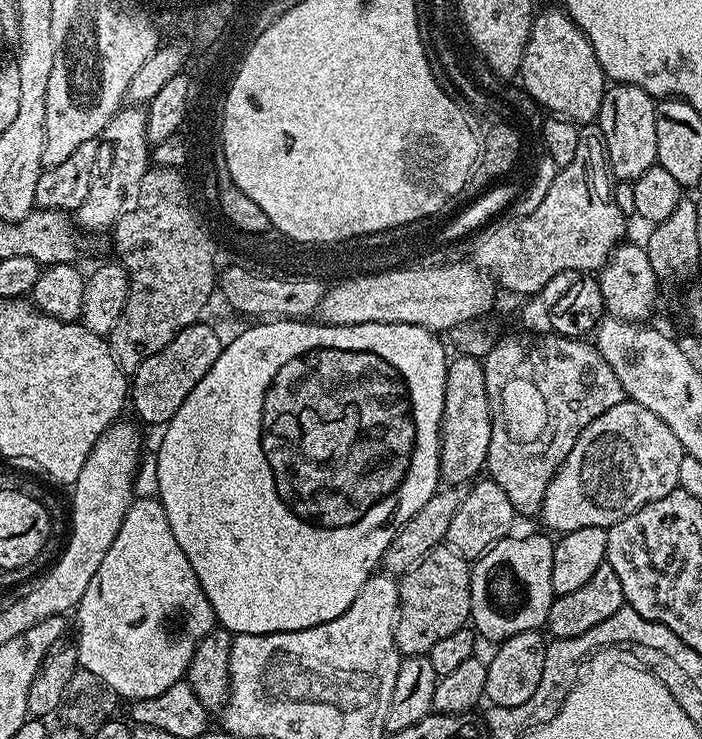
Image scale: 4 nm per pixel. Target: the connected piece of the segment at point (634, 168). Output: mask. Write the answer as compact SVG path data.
M613 83L605 87L598 123L604 135L608 171L617 181L637 180L657 163L658 137L654 134L655 117L656 100L646 90L633 84Z

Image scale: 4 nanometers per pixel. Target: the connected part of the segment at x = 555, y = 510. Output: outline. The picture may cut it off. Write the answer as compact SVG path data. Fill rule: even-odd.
M625 398L618 406L610 406L606 414L598 414L598 418L594 418L594 422L582 430L578 442L574 442L574 450L570 450L566 462L562 462L546 490L546 498L538 513L539 519L544 519L545 526L549 528L547 531L555 534L582 530L582 526L613 528L622 522L622 518L634 514L634 510L658 498L666 498L666 494L680 486L678 469L682 467L685 455L682 442L678 442L674 430L670 430L670 426L658 418L658 414Z

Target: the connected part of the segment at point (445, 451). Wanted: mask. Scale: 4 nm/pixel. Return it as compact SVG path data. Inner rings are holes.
M457 355L448 362L444 414L440 423L440 479L445 485L467 485L485 471L491 433L492 411L486 394L483 363L472 356Z

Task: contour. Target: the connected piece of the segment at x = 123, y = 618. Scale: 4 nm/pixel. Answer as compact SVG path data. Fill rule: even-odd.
M133 499L126 510L126 518L122 518L114 546L106 550L106 558L102 558L98 574L90 578L86 594L82 594L74 609L75 616L74 643L79 667L99 678L104 687L115 692L121 701L158 698L158 694L170 690L170 686L181 683L187 677L195 650L217 627L218 621L214 606L210 606L210 598L206 598L206 590L202 590L198 582L198 574L194 574L194 566L190 566L190 558L182 554L182 546L178 546L174 530L170 530L170 518L166 518L166 510L159 499ZM171 616L180 616L180 624L164 624Z

